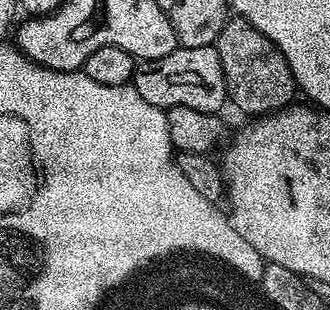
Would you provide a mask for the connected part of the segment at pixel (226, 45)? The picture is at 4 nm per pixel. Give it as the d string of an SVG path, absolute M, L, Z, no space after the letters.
M232 17L225 22L214 44L222 61L222 73L228 86L228 99L248 117L259 117L283 111L298 95L296 78L282 53L254 25Z

